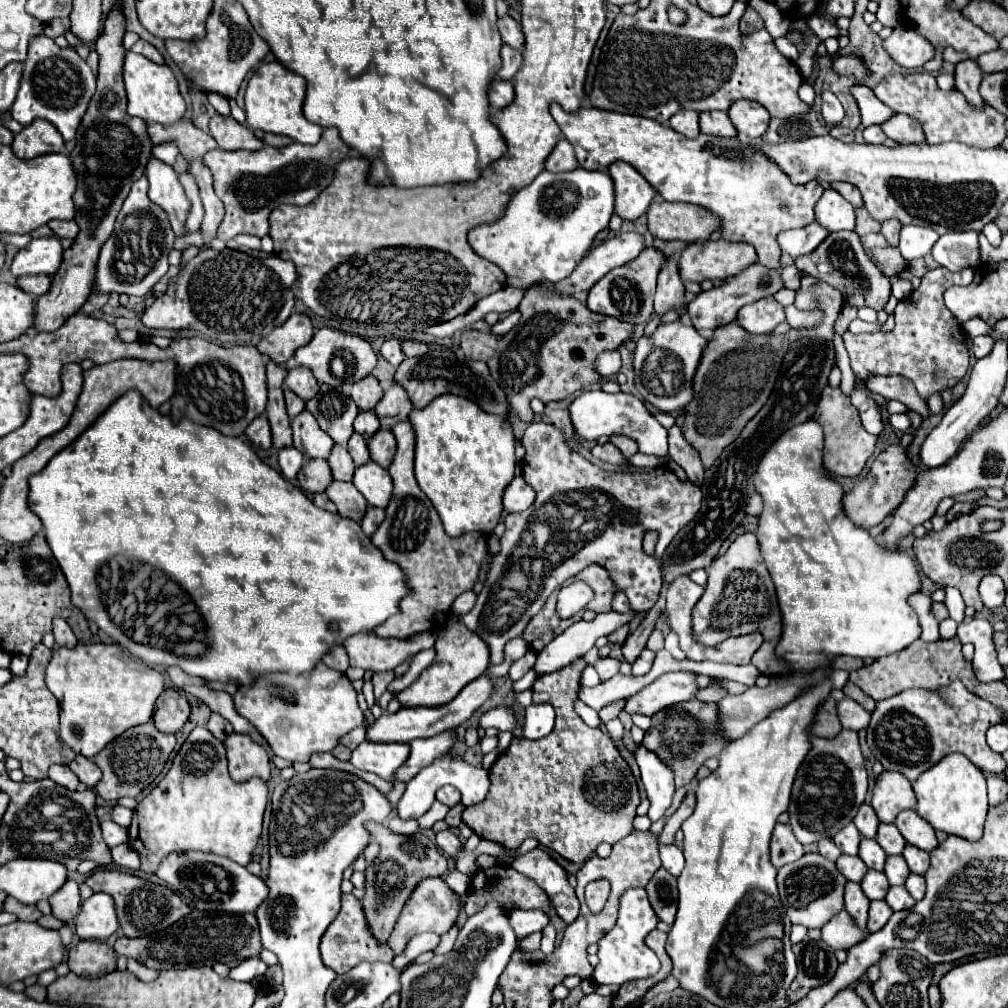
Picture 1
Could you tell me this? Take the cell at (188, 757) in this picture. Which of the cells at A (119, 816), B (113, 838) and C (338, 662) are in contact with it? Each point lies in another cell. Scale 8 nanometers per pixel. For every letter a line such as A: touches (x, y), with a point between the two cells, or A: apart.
A: touches (130, 818)
B: touches (127, 835)
C: apart

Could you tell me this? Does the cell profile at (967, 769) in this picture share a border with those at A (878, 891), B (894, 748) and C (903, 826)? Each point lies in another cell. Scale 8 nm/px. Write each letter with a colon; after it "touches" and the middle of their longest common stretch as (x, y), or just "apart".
A: apart
B: touches (950, 755)
C: touches (924, 819)

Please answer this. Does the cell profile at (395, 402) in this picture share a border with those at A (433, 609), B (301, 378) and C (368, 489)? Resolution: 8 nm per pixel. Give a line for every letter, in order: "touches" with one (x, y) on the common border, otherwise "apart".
A: touches (398, 423)
B: apart
C: apart

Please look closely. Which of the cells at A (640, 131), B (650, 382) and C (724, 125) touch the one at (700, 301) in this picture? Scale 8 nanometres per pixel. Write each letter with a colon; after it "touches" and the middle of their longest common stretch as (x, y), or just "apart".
A: touches (764, 266)
B: touches (693, 325)
C: apart

